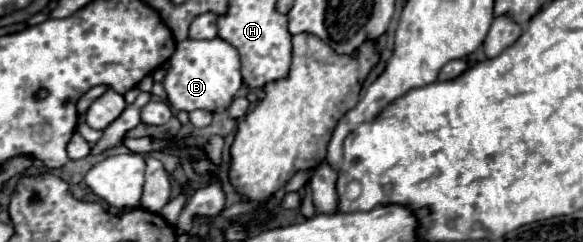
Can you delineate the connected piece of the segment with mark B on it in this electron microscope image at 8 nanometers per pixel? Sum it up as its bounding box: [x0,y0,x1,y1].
[162,36,242,112]

